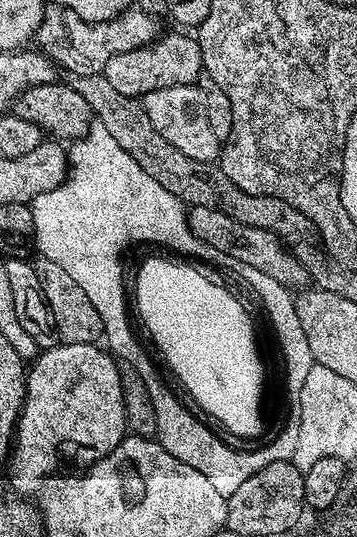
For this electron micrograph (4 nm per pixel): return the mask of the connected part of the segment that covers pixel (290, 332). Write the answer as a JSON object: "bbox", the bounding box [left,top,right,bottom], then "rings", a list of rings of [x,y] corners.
{"bbox":[30,124,314,497],"rings":[[[92,124],[83,137],[71,142],[66,161],[71,169],[64,182],[33,197],[30,202],[34,219],[34,245],[40,248],[39,256],[66,267],[74,283],[86,291],[86,299],[94,303],[94,311],[98,311],[98,319],[102,319],[102,341],[112,356],[120,361],[128,361],[130,367],[142,375],[142,383],[146,383],[146,391],[150,391],[150,403],[154,403],[155,440],[166,451],[170,451],[174,459],[182,459],[182,463],[194,467],[194,471],[202,471],[202,475],[206,475],[206,479],[210,479],[213,487],[224,497],[234,495],[234,491],[238,491],[238,487],[242,487],[250,475],[262,471],[262,467],[275,461],[291,461],[294,446],[298,443],[299,408],[292,407],[284,430],[269,445],[261,449],[231,449],[220,442],[219,432],[211,433],[176,398],[175,391],[164,382],[151,355],[144,350],[143,343],[132,330],[132,321],[128,318],[130,301],[124,298],[124,265],[120,262],[120,256],[131,241],[153,241],[156,245],[173,249],[176,252],[173,254],[188,259],[201,257],[212,265],[220,264],[233,269],[260,296],[268,312],[268,321],[276,332],[276,341],[284,356],[288,393],[292,399],[296,399],[299,398],[302,383],[306,375],[310,375],[310,367],[314,362],[310,355],[310,343],[306,343],[306,331],[302,331],[302,323],[298,323],[293,290],[278,283],[278,279],[270,279],[270,275],[262,275],[262,271],[254,267],[246,267],[246,263],[238,259],[230,259],[230,255],[218,251],[218,247],[202,243],[202,239],[190,231],[184,202],[170,195],[170,191],[166,191],[158,179],[151,177],[133,157],[126,155],[126,151],[118,147],[106,127]]]}

